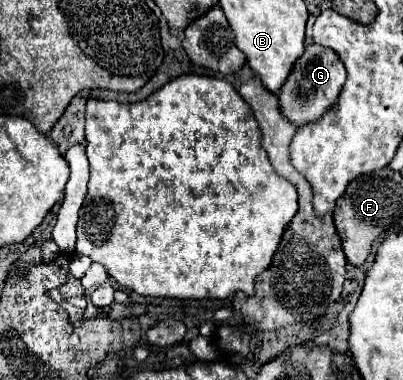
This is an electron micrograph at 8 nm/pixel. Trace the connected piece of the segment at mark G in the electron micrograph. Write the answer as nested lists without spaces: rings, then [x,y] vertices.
[[[308,45],[278,91],[280,113],[284,113],[284,117],[288,117],[288,121],[292,121],[294,127],[318,121],[320,115],[324,115],[328,109],[332,109],[332,105],[336,105],[344,81],[346,81],[346,67],[340,61],[340,57],[332,49]]]

